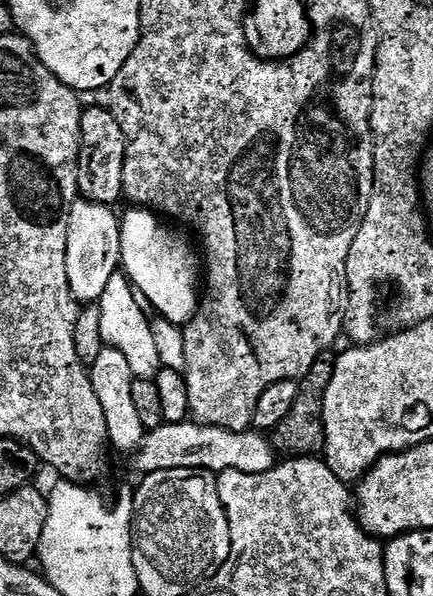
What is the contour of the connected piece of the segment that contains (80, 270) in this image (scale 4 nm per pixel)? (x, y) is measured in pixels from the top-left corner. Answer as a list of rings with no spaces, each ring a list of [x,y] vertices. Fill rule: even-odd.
[[[77,200],[72,205],[66,244],[66,276],[77,303],[99,303],[102,292],[106,292],[106,284],[110,284],[110,276],[121,269],[120,218],[116,212],[111,206],[87,200]]]

